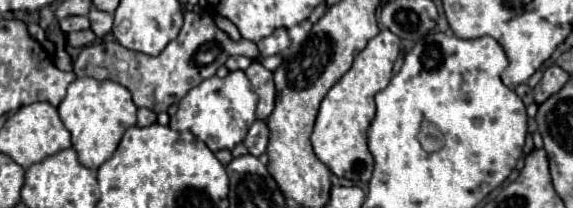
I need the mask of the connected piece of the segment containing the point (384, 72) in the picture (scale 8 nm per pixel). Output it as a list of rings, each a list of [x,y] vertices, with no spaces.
[[[381,28],[381,32],[373,40],[369,40],[365,50],[355,56],[351,70],[327,92],[321,102],[311,134],[311,144],[317,158],[339,178],[347,178],[353,182],[369,182],[373,174],[373,156],[367,148],[367,130],[375,116],[373,98],[389,84],[393,64],[399,52],[401,40],[393,32]]]

